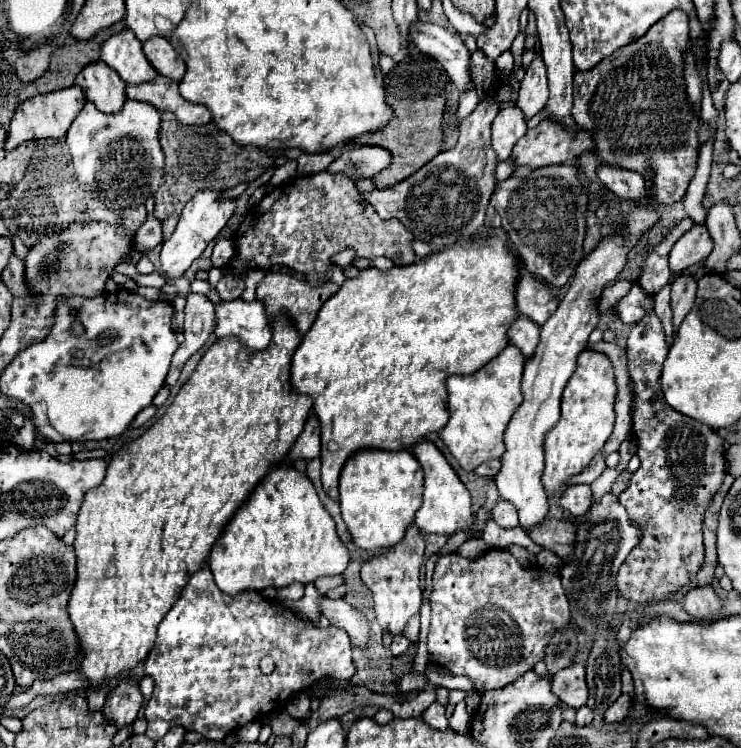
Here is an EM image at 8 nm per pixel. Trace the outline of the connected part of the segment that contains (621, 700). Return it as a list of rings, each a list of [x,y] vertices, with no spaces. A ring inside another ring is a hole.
[[[622,693],[618,697],[618,701],[614,705],[610,705],[610,709],[606,711],[604,721],[606,723],[622,723],[626,719],[626,713],[630,711],[630,701],[632,701],[632,697],[628,693]]]

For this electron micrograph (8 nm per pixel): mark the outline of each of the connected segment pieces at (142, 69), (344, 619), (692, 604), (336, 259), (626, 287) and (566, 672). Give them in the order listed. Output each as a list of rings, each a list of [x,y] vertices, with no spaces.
[[[124,29],[102,43],[102,57],[126,83],[146,83],[158,77],[148,59],[144,57],[142,43],[130,29]]]
[[[322,597],[320,611],[324,617],[328,617],[328,621],[332,625],[342,627],[350,635],[354,647],[366,647],[366,643],[368,643],[366,617],[358,609],[350,607],[344,599],[332,601],[328,597]]]
[[[710,585],[694,587],[686,593],[684,607],[698,621],[714,621],[720,611],[720,597]]]
[[[345,249],[331,258],[331,262],[344,268],[351,264],[355,258],[355,252],[352,249]]]
[[[620,279],[620,281],[616,281],[614,285],[606,287],[604,293],[602,293],[602,311],[606,311],[608,305],[614,305],[614,301],[620,301],[620,299],[630,291],[630,285],[632,285],[630,281]]]
[[[570,665],[556,675],[552,675],[552,693],[558,695],[562,703],[568,707],[582,707],[588,699],[588,687],[586,687],[586,671],[584,665]]]

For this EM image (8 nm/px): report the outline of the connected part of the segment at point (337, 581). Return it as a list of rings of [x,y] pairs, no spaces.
[[[340,575],[322,577],[319,578],[314,584],[319,593],[325,595],[330,589],[338,587],[338,585],[342,585],[342,577],[340,577]]]

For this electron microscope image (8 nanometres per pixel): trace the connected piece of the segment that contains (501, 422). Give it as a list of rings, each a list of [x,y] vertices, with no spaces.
[[[508,345],[496,359],[474,375],[452,375],[448,379],[448,409],[450,421],[440,431],[442,441],[456,457],[464,471],[474,471],[480,463],[498,459],[504,453],[504,431],[512,413],[522,403],[522,379],[524,355],[518,347]]]

